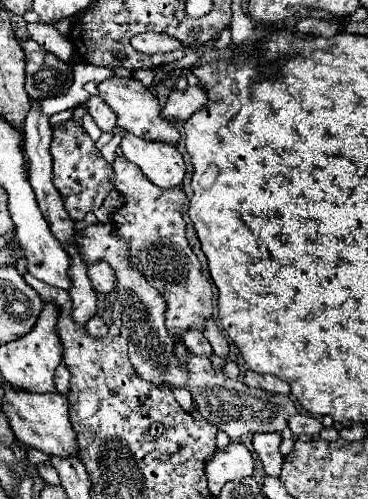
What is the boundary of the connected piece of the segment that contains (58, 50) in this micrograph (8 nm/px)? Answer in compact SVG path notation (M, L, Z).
M31 23L31 25L27 25L27 29L29 29L29 35L33 37L33 41L37 41L45 51L53 53L57 59L61 59L65 63L73 61L73 57L75 57L73 43L65 35L61 35L53 25Z

